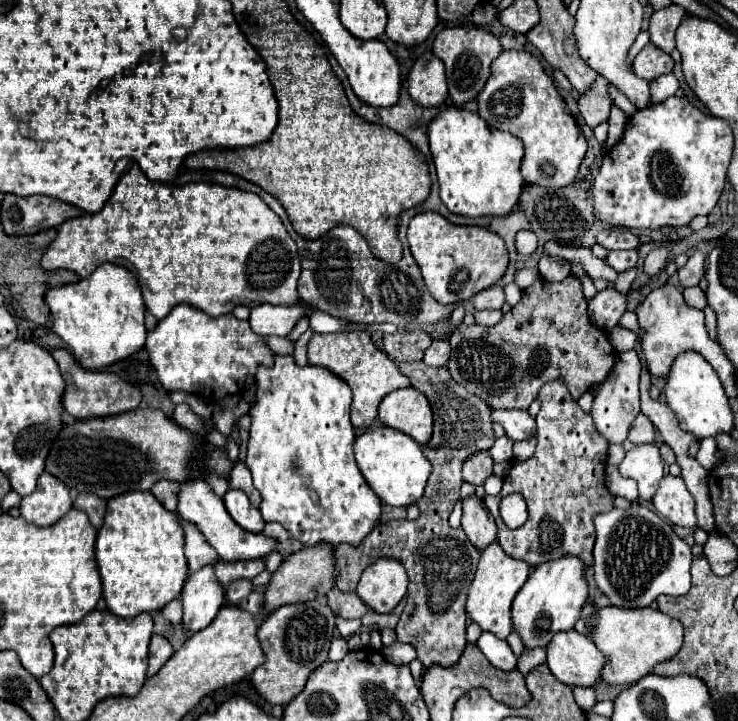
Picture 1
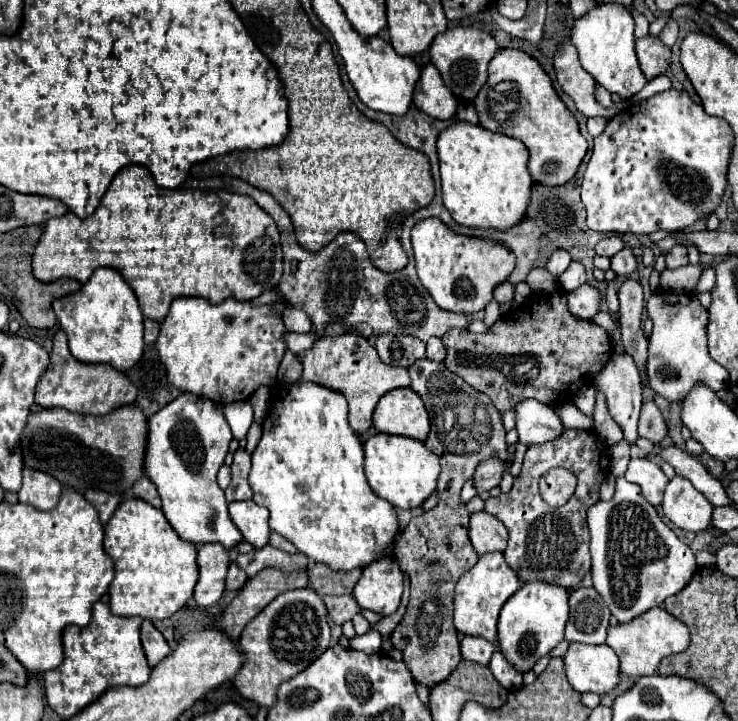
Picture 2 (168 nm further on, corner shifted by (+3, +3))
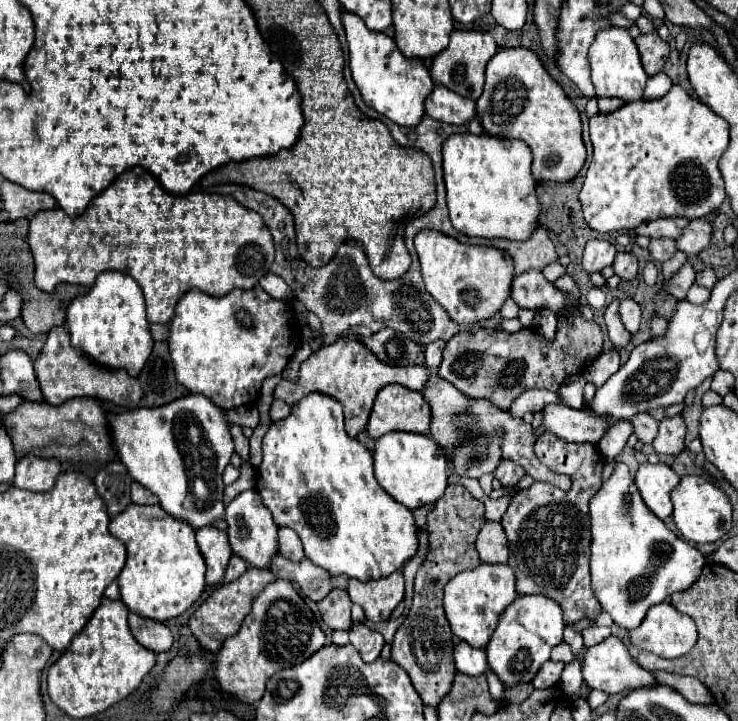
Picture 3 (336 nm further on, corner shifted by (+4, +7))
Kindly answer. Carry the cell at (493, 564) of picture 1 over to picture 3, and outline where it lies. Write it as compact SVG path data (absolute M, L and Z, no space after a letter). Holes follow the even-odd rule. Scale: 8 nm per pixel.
M481 563L473 571L463 571L453 577L445 587L445 615L451 625L451 631L461 641L471 647L485 647L491 639L499 617L517 597L515 591L515 575L509 565L487 565Z

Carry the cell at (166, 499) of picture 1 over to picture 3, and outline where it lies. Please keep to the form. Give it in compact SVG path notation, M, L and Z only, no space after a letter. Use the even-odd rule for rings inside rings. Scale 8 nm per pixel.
M139 483L131 485L131 499L133 499L133 503L139 503L139 505L157 505L159 503L159 499L151 491L143 489L143 485L139 485Z

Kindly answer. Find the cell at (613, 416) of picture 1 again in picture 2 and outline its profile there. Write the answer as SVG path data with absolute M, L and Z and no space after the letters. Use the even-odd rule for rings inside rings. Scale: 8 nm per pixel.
M612 353L608 365L594 377L594 387L606 397L608 411L610 411L612 419L624 431L624 439L628 443L634 443L638 439L636 425L638 425L640 407L642 407L642 379L638 375L638 369L636 369L632 357L628 353Z

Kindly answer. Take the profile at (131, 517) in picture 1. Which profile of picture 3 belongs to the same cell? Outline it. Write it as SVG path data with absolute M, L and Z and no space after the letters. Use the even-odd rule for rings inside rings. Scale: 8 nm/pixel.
M131 503L111 519L109 531L127 547L127 563L119 575L121 601L129 611L153 621L169 621L185 613L205 591L205 559L195 541L195 529L171 517L161 505Z

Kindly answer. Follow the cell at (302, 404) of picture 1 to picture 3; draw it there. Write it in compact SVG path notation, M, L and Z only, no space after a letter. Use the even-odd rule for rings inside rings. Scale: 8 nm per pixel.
M319 395L303 397L303 401L299 401L299 405L293 405L293 413L287 419L277 421L269 427L269 431L263 439L263 463L257 469L257 491L263 497L263 503L273 513L273 521L279 527L291 527L303 541L305 557L311 559L315 565L319 565L323 569L329 569L331 575L347 575L347 579L357 579L357 581L381 579L381 577L391 575L393 571L401 571L403 565L409 563L417 553L419 539L417 539L417 525L415 525L413 513L405 505L401 505L399 501L389 497L389 493L385 493L377 485L377 479L373 475L373 455L371 455L371 451L365 445L361 445L357 439L347 437L345 423L343 423L343 407L339 405L339 401L335 401L331 397L319 397Z

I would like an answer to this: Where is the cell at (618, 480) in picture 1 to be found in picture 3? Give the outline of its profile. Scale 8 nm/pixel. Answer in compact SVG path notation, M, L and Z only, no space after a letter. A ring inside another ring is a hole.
M617 463L613 475L601 485L589 503L591 515L591 587L599 599L603 611L607 611L615 625L631 631L641 625L651 605L665 601L675 591L689 589L699 577L707 563L707 557L687 541L679 539L673 531L667 529L659 517L655 517L641 501L635 481L625 463Z

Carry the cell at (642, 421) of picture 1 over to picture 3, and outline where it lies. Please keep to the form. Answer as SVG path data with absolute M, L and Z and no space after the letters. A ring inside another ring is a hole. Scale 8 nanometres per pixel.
M683 415L665 417L659 423L659 433L653 441L653 449L663 455L679 455L685 449L685 419Z

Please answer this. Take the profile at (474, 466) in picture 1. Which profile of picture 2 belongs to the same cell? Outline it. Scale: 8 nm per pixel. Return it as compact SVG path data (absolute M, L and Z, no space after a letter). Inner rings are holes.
M490 457L486 461L482 461L478 467L476 467L476 473L472 477L472 483L476 487L478 493L484 493L484 491L490 491L492 487L496 487L502 479L502 461L496 459L496 457Z

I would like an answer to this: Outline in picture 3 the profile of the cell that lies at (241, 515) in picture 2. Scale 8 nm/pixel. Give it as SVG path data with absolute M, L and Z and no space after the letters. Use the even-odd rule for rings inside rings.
M247 489L241 495L237 495L225 507L225 521L227 521L227 535L229 535L229 545L233 553L245 559L251 567L269 569L271 559L279 553L279 541L277 541L279 527L275 525L271 511L263 505L259 493L255 489Z

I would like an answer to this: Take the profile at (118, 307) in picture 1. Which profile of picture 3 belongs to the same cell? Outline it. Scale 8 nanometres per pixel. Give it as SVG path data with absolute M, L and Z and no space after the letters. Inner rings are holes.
M119 271L101 273L87 295L71 301L67 307L67 329L71 333L71 345L85 353L99 367L125 369L131 377L137 377L153 351L153 337L149 333L149 321L145 317L145 299L133 277Z

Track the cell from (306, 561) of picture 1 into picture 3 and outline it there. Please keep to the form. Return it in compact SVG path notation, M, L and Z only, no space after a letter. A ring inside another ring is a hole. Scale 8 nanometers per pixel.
M247 569L239 579L231 581L231 583L223 583L221 587L217 587L207 601L203 601L197 611L189 617L189 629L193 633L193 637L199 641L199 645L207 651L207 653L217 653L219 647L223 645L223 641L229 635L235 635L245 619L245 615L251 609L251 601L255 595L261 593L261 589L271 583L275 579L275 575L267 569Z

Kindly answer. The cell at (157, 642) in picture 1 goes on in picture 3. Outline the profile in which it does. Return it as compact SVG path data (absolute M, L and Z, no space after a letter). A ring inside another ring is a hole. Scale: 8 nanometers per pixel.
M129 613L129 629L133 633L133 637L147 649L151 649L153 653L163 653L169 651L173 645L173 637L167 625L145 619L137 613Z

